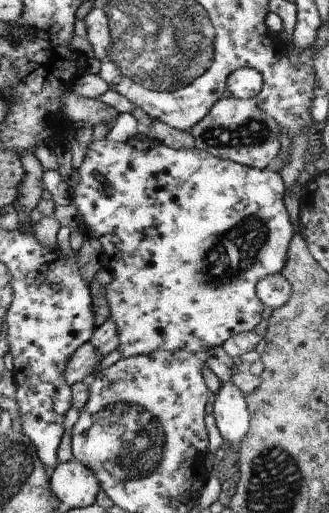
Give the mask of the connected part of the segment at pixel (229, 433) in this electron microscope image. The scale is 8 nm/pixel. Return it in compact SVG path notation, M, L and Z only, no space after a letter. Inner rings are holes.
M231 381L222 382L214 394L209 411L213 413L223 439L226 439L228 443L241 443L241 439L249 430L249 413L243 391L240 391Z

